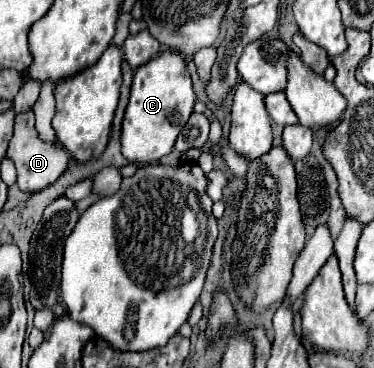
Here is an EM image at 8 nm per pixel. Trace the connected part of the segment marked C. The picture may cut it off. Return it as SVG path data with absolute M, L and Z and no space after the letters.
M164 51L148 61L148 65L142 65L134 71L130 101L120 131L122 155L130 163L158 163L174 149L176 137L192 115L192 107L196 101L192 79L186 71L188 69L182 55L174 51Z

